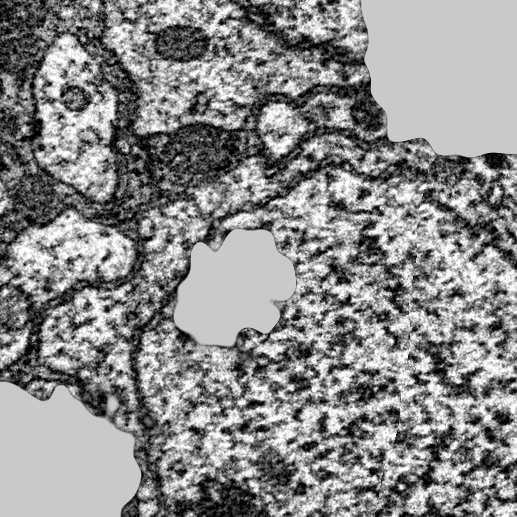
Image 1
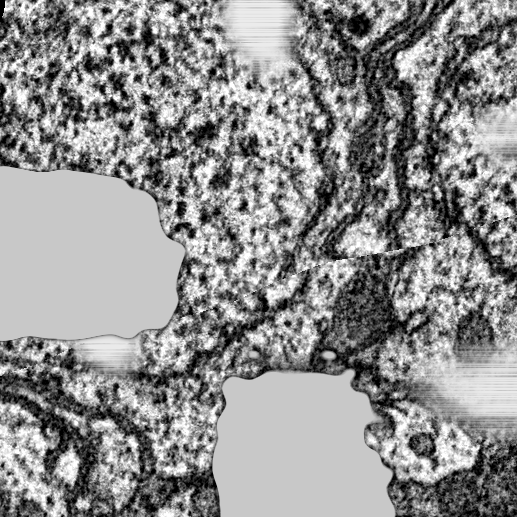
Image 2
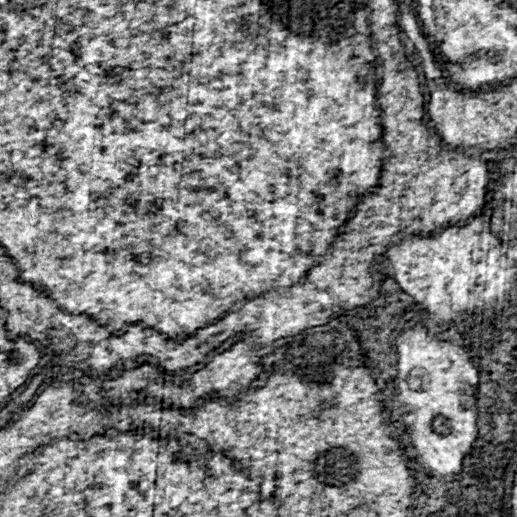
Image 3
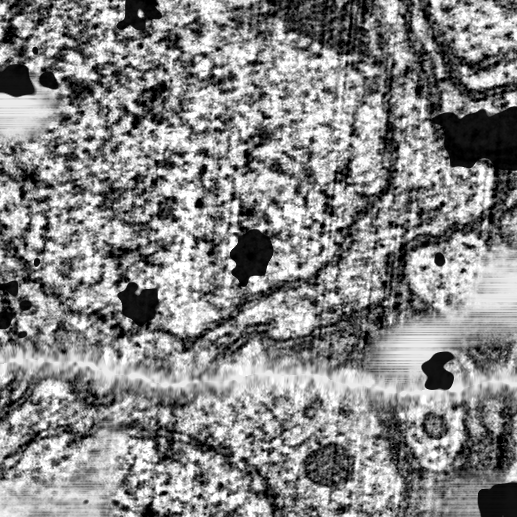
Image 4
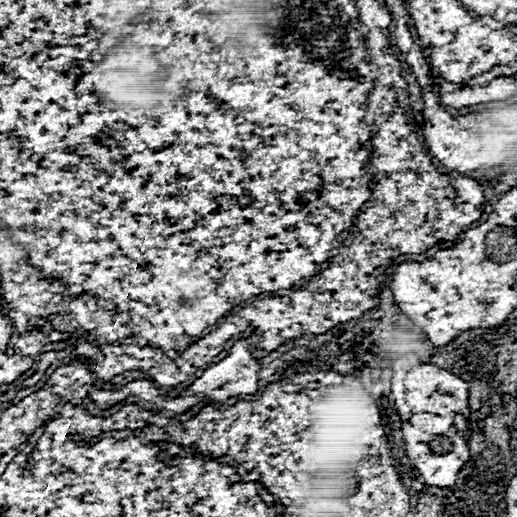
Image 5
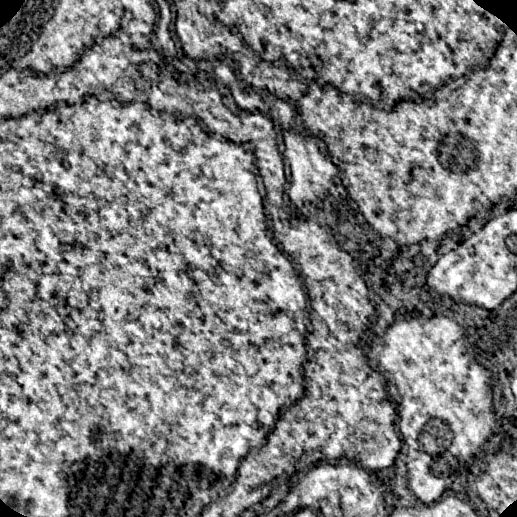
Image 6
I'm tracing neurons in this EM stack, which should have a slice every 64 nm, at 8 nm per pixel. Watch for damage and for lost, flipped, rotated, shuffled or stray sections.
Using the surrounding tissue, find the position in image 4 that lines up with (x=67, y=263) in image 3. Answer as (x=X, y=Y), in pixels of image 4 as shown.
(x=77, y=264)

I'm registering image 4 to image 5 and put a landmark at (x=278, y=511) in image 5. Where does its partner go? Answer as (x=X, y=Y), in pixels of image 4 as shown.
(x=274, y=496)

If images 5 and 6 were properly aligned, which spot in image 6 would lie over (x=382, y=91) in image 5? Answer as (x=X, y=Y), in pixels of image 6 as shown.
(x=245, y=482)

